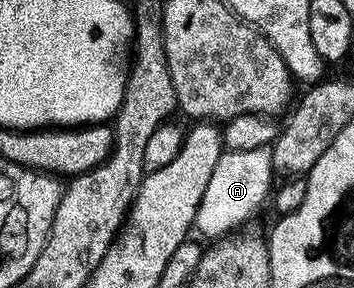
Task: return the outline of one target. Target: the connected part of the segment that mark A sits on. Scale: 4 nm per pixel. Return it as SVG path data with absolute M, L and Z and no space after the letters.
M269 148L223 152L220 163L216 163L216 171L212 171L212 179L208 179L208 191L204 191L204 199L198 208L197 232L202 232L209 239L221 239L241 230L245 226L242 224L265 201L267 204L273 177L276 177L276 170Z

